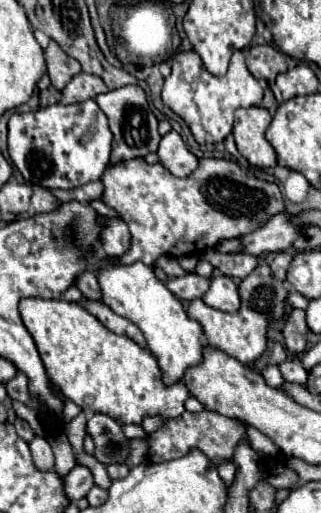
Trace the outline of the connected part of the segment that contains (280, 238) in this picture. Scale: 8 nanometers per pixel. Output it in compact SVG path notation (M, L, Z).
M280 212L272 216L260 230L254 230L252 234L240 236L242 252L250 256L260 256L264 252L282 252L292 246L292 242L298 238L300 228L290 224L290 214Z

